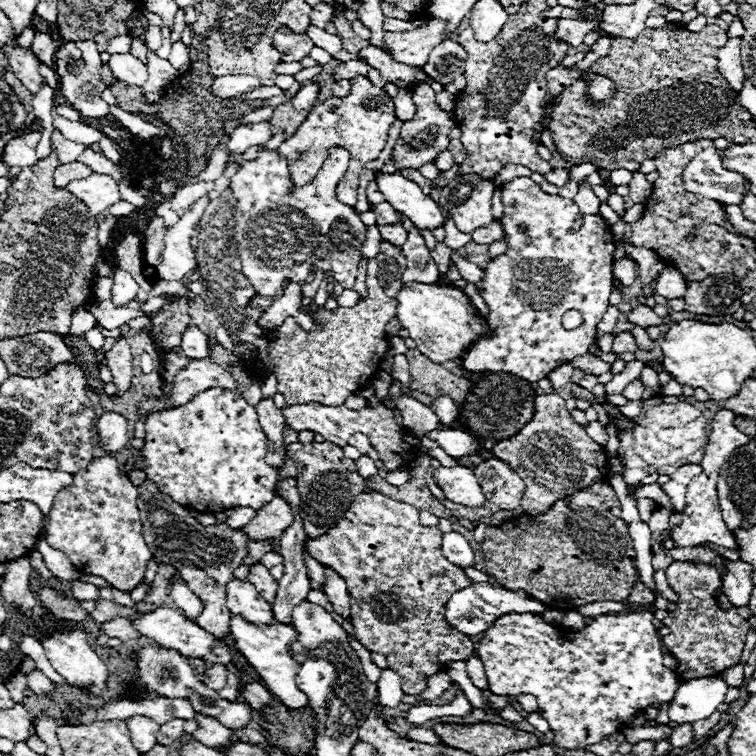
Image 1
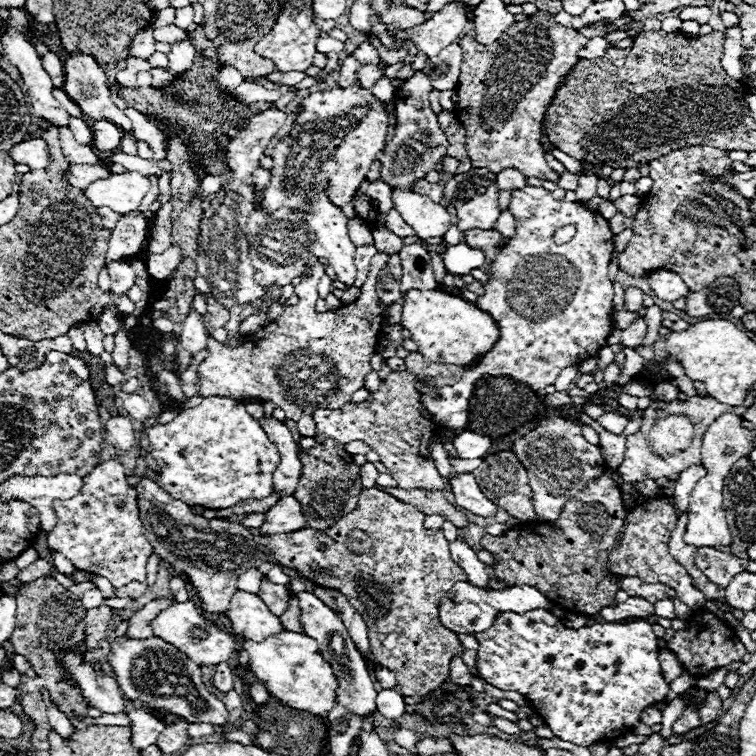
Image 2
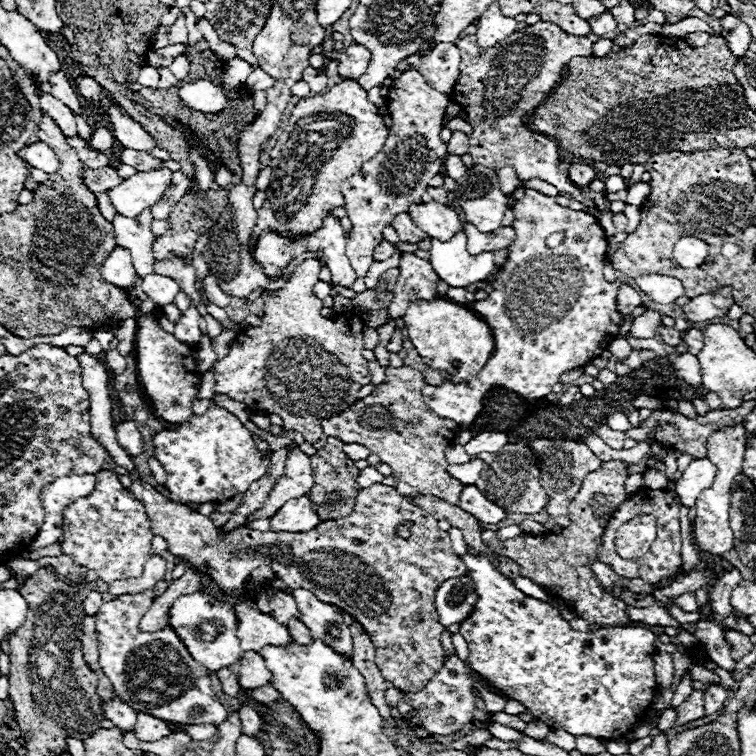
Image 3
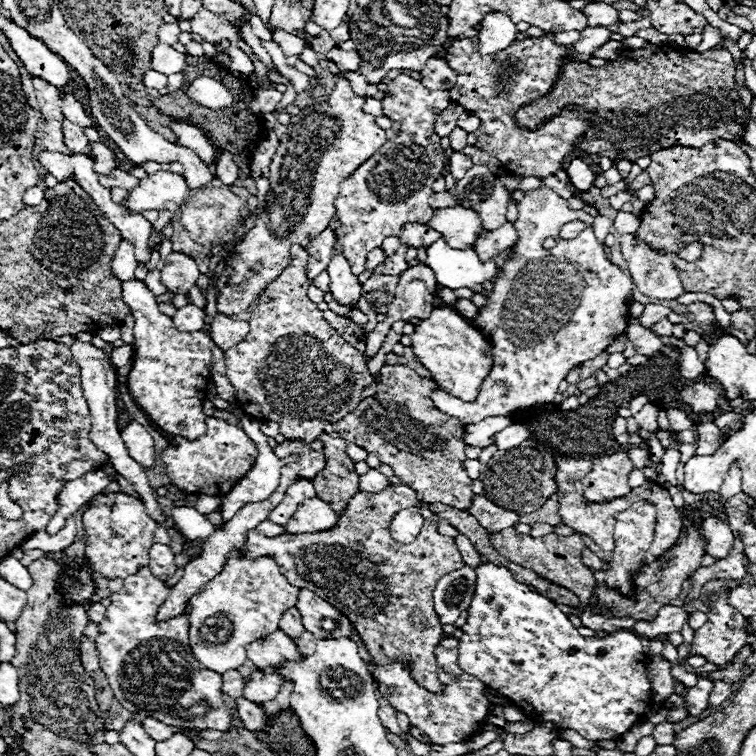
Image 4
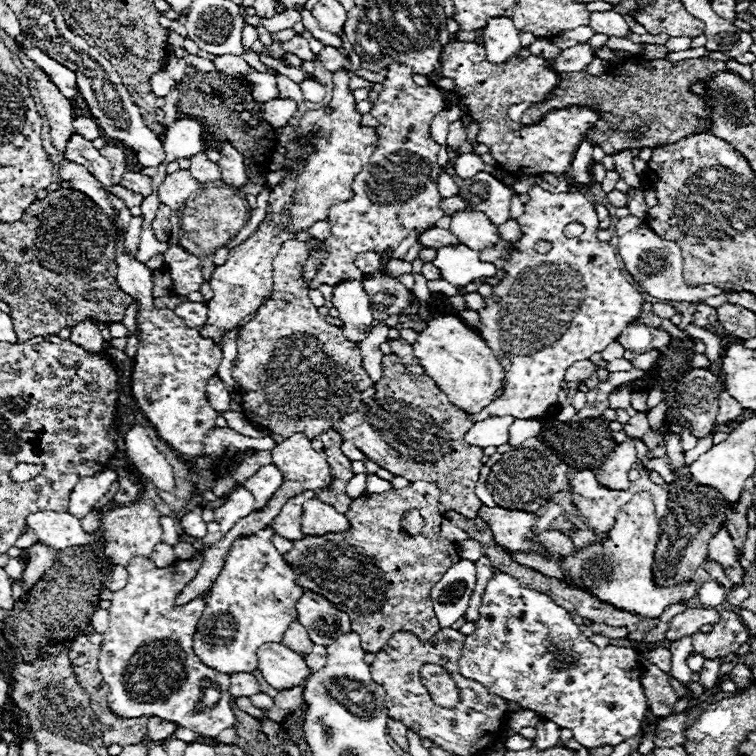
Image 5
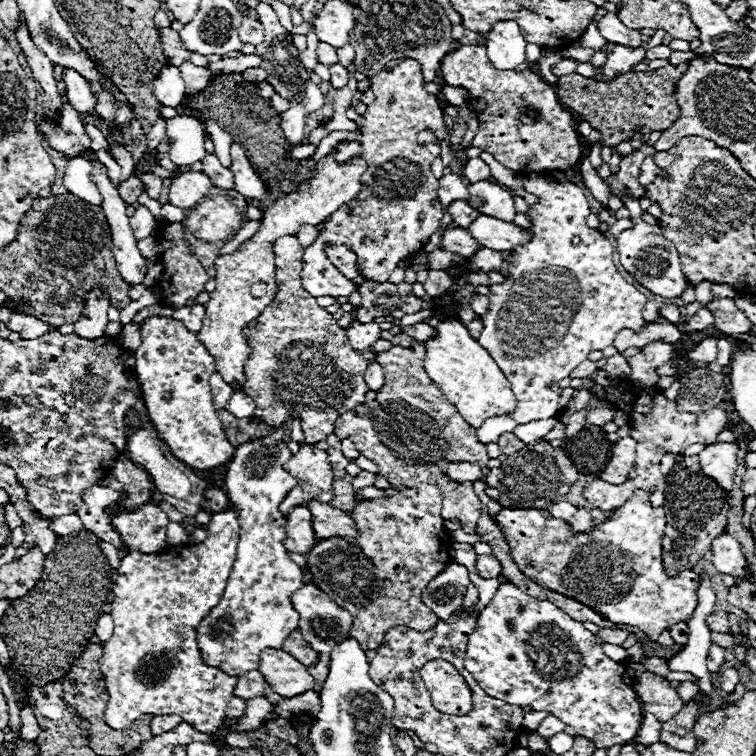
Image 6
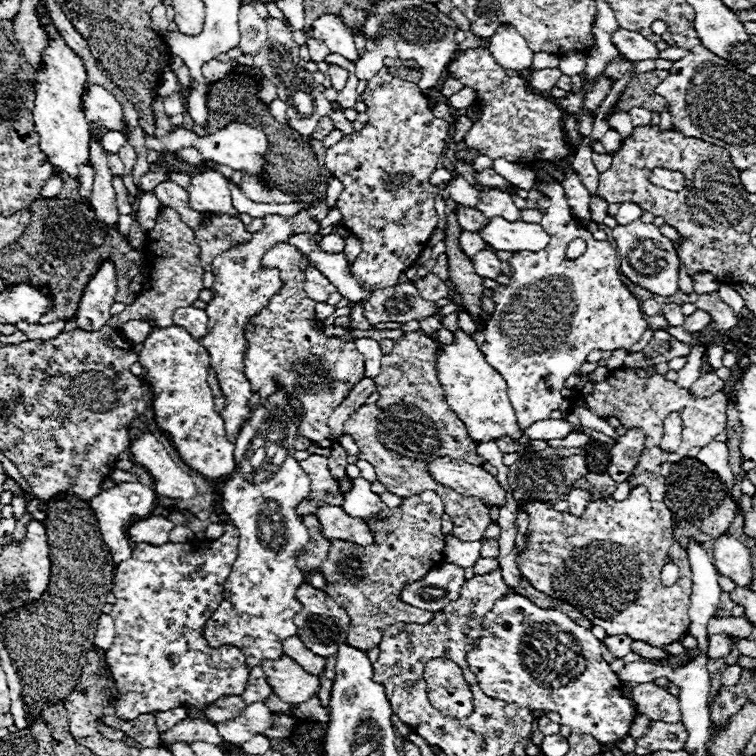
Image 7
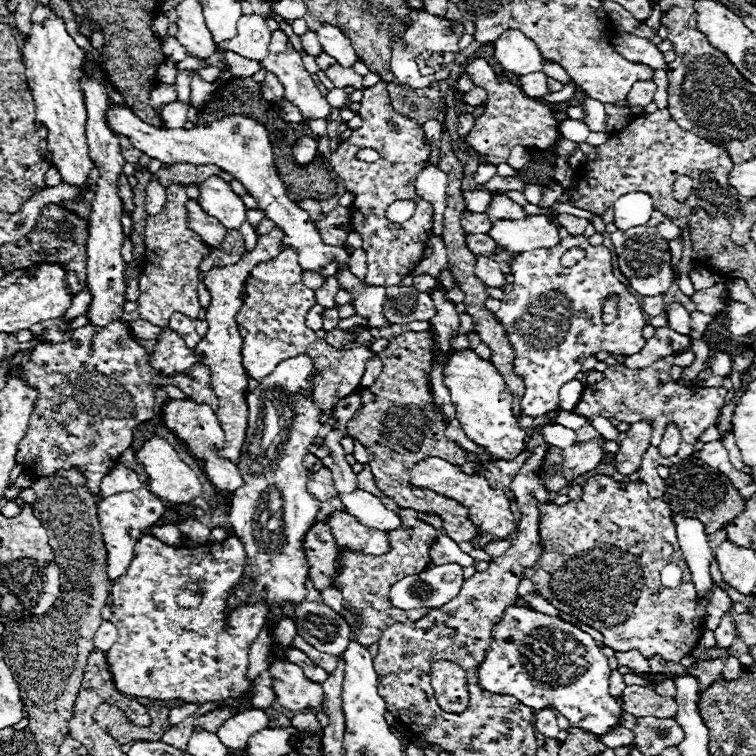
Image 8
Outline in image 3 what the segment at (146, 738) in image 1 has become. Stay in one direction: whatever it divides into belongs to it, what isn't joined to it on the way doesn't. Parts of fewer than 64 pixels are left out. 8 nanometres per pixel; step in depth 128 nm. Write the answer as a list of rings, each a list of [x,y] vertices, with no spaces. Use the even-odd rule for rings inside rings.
[[[138,714],[134,730],[136,730],[138,740],[142,740],[142,742],[154,742],[154,740],[160,740],[170,734],[168,724],[150,714]]]

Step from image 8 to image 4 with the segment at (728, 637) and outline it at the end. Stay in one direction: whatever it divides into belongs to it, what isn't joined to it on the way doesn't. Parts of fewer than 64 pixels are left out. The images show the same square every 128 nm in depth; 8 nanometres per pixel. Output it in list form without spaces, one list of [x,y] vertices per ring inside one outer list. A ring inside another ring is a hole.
[[[698,678],[698,684],[694,688],[690,688],[684,696],[684,708],[688,712],[688,716],[698,716],[700,712],[704,712],[708,708],[708,696],[712,692],[714,682],[708,678]]]

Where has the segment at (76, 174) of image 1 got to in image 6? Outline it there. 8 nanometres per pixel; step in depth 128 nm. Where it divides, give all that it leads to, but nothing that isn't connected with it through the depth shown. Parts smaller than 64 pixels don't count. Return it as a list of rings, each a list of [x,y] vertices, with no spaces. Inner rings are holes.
[[[138,174],[142,186],[144,186],[144,192],[148,192],[150,198],[158,198],[160,196],[160,190],[162,190],[162,178],[154,176],[154,174]]]

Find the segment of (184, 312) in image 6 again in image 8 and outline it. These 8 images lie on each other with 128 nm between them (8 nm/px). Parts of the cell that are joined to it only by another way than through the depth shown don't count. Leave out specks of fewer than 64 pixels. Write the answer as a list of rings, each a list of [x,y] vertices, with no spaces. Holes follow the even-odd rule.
[[[174,312],[170,316],[170,324],[168,324],[172,330],[176,330],[184,340],[186,340],[186,346],[194,348],[208,332],[208,322],[206,320],[190,320],[186,318],[186,314],[182,312]]]

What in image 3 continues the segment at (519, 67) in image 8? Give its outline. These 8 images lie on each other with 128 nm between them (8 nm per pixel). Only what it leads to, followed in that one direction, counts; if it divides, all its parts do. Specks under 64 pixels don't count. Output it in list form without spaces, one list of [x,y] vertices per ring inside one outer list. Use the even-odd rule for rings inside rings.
[[[492,2],[486,8],[486,14],[482,14],[482,18],[478,18],[478,22],[476,22],[478,46],[480,48],[496,46],[504,38],[508,38],[512,32],[516,32],[516,24],[518,22],[514,18],[508,18],[502,14],[498,2]]]

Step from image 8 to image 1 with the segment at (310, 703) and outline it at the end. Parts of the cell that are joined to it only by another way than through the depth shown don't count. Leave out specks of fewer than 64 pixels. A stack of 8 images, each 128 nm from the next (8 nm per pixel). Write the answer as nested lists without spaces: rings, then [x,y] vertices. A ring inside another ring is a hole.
[[[232,578],[226,584],[226,606],[232,614],[242,614],[248,622],[254,624],[274,622],[272,606],[256,592],[256,588],[250,582]]]

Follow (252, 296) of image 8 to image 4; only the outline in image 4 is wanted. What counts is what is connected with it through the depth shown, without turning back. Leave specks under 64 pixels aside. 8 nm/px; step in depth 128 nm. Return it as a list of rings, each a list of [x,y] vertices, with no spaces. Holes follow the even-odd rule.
[[[292,246],[292,258],[286,270],[268,284],[268,288],[258,296],[252,318],[248,320],[250,332],[234,348],[224,352],[226,378],[236,388],[236,400],[247,415],[258,420],[274,420],[280,424],[280,434],[284,438],[302,438],[304,442],[314,442],[326,428],[326,424],[344,418],[358,406],[360,392],[374,380],[366,368],[366,358],[350,342],[346,342],[330,324],[322,318],[322,310],[310,302],[306,290],[310,280],[306,276],[308,254],[300,246]]]

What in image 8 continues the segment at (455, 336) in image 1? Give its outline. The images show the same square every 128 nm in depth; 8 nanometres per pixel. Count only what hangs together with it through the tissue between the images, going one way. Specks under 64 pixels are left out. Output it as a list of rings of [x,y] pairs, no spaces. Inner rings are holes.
[[[472,348],[456,350],[444,368],[444,386],[450,390],[450,402],[456,408],[464,434],[478,446],[484,446],[494,460],[514,460],[524,450],[526,432],[518,426],[510,392],[492,362],[482,360]]]

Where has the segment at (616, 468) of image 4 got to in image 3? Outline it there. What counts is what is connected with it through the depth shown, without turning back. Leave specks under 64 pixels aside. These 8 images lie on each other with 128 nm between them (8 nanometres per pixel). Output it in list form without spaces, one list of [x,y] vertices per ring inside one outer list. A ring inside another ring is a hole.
[[[622,460],[602,462],[600,470],[590,472],[586,476],[586,480],[582,482],[580,492],[574,496],[574,500],[568,506],[570,524],[560,534],[554,534],[554,532],[546,532],[542,536],[520,534],[520,536],[500,542],[496,538],[496,532],[484,530],[482,540],[498,556],[506,556],[506,558],[518,562],[518,566],[522,566],[524,578],[530,578],[534,584],[546,588],[554,600],[566,602],[566,606],[572,608],[572,612],[578,612],[576,616],[584,618],[586,622],[598,624],[598,626],[628,624],[630,618],[626,616],[626,604],[622,600],[616,600],[610,594],[606,594],[600,580],[596,578],[596,574],[590,568],[590,564],[594,560],[598,560],[596,556],[602,548],[600,542],[602,542],[602,534],[606,530],[608,520],[612,518],[614,510],[618,510],[618,506],[628,498],[626,490],[624,490],[626,478],[628,478],[626,462],[622,462]]]

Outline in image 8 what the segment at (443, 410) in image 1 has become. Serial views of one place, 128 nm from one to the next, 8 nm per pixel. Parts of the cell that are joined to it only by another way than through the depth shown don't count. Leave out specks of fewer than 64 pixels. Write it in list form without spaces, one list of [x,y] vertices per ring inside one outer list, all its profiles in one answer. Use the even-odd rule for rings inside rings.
[[[560,226],[560,238],[562,242],[550,250],[532,250],[526,254],[518,254],[510,266],[512,266],[512,290],[504,296],[500,310],[494,314],[498,318],[498,322],[506,328],[510,346],[516,350],[516,360],[514,360],[514,372],[524,380],[524,396],[520,400],[520,412],[518,416],[542,416],[548,414],[550,410],[554,410],[558,406],[558,390],[576,378],[576,374],[580,372],[582,362],[604,350],[608,354],[616,354],[616,356],[630,356],[636,354],[638,350],[644,348],[644,338],[642,338],[642,328],[646,326],[644,320],[644,310],[640,306],[640,302],[628,292],[628,288],[624,284],[620,284],[614,274],[612,274],[612,262],[610,262],[610,250],[606,246],[592,246],[588,242],[586,236],[572,236],[566,232],[566,228]],[[572,246],[580,246],[586,250],[586,256],[570,268],[562,268],[560,266],[560,258],[562,254],[572,248]],[[610,294],[618,294],[618,312],[616,312],[616,320],[606,324],[602,320],[602,304]]]

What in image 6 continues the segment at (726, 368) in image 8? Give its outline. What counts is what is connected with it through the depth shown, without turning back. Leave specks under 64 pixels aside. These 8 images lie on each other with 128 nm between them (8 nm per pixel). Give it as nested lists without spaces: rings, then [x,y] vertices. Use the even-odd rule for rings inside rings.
[[[706,338],[695,345],[695,347],[688,352],[688,358],[698,360],[698,362],[714,362],[716,360],[716,340],[714,338]],[[652,342],[646,348],[642,348],[636,356],[628,358],[628,364],[632,368],[630,382],[634,386],[652,386],[656,384],[659,377],[656,368],[666,364],[674,356],[674,346],[666,342]]]

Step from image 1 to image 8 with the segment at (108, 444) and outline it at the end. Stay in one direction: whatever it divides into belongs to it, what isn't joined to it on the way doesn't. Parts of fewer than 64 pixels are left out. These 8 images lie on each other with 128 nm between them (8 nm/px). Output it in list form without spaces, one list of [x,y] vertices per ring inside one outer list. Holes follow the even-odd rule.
[[[154,436],[154,438],[146,440],[142,444],[142,448],[136,450],[136,460],[146,468],[148,490],[152,490],[158,498],[166,498],[176,504],[188,504],[190,500],[194,500],[196,496],[202,494],[202,484],[200,484],[198,476],[194,474],[194,470],[178,458],[176,450],[164,438]]]

